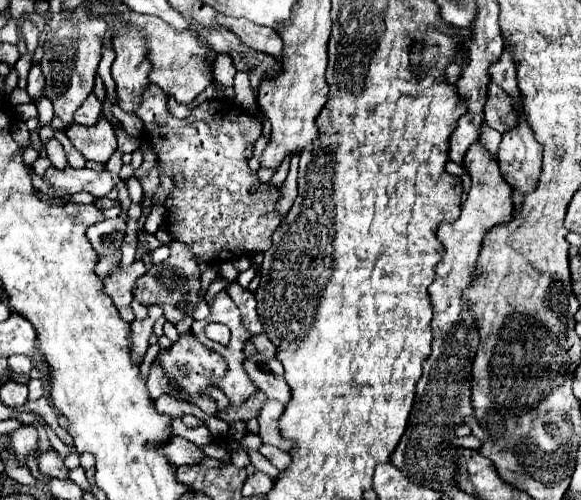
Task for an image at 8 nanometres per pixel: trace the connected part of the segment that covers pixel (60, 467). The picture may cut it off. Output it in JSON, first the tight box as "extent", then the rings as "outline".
{"extent":[39,451,69,479],"outline":[[[49,451],[45,455],[39,455],[39,469],[47,477],[69,479],[69,469],[63,465],[63,461],[57,457],[55,451]]]}

